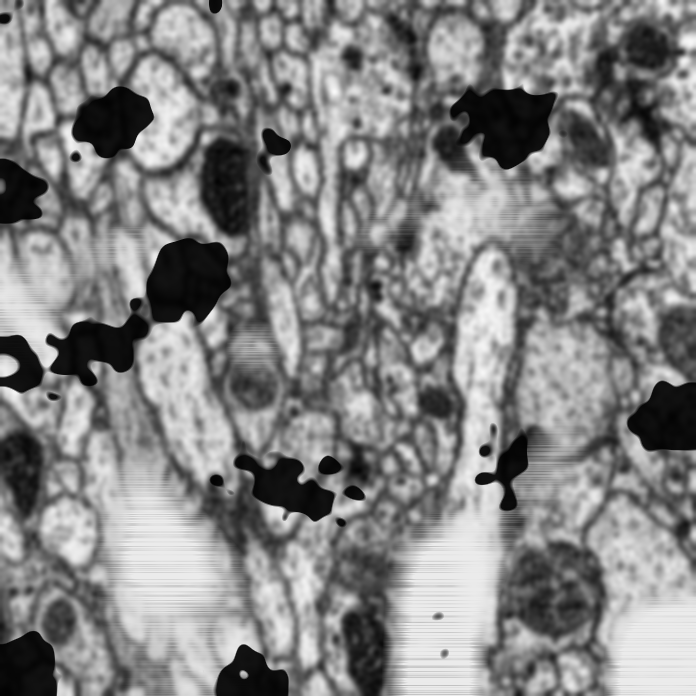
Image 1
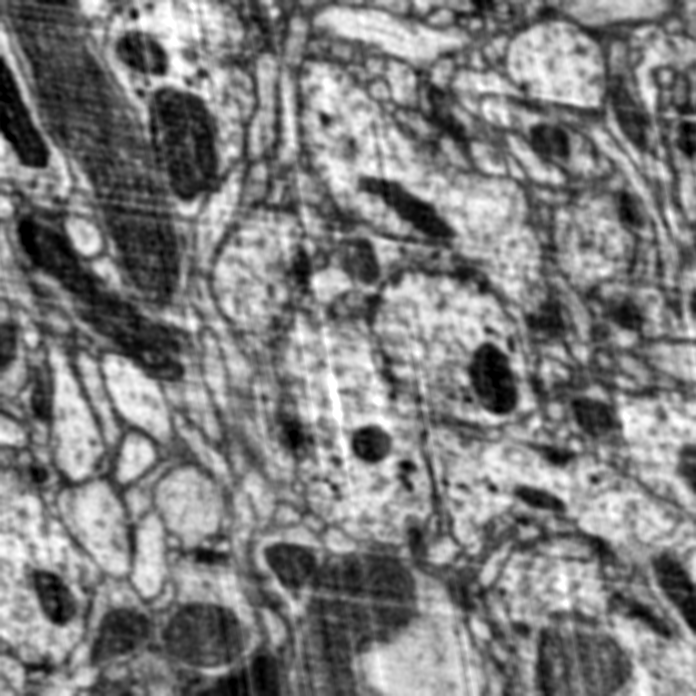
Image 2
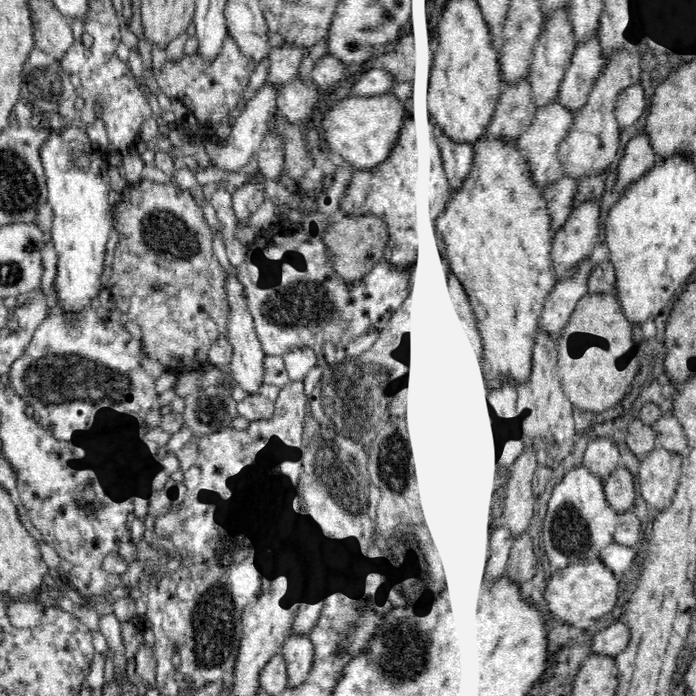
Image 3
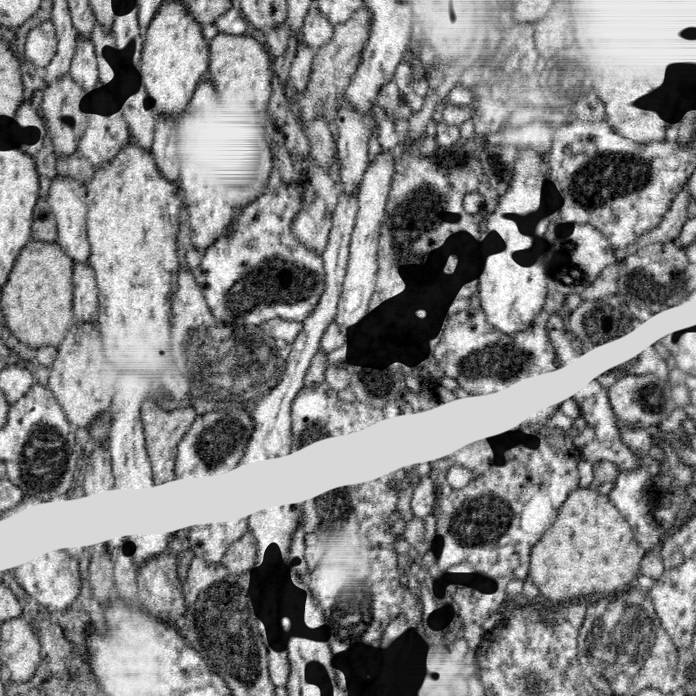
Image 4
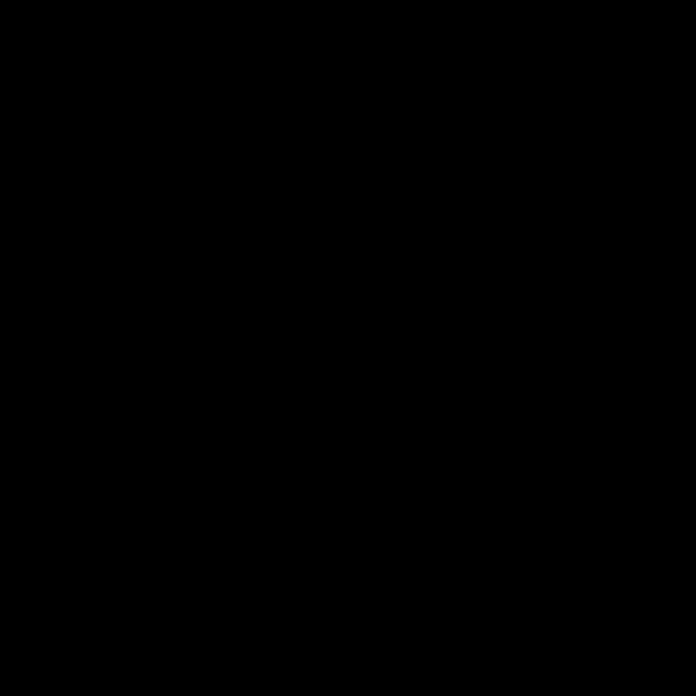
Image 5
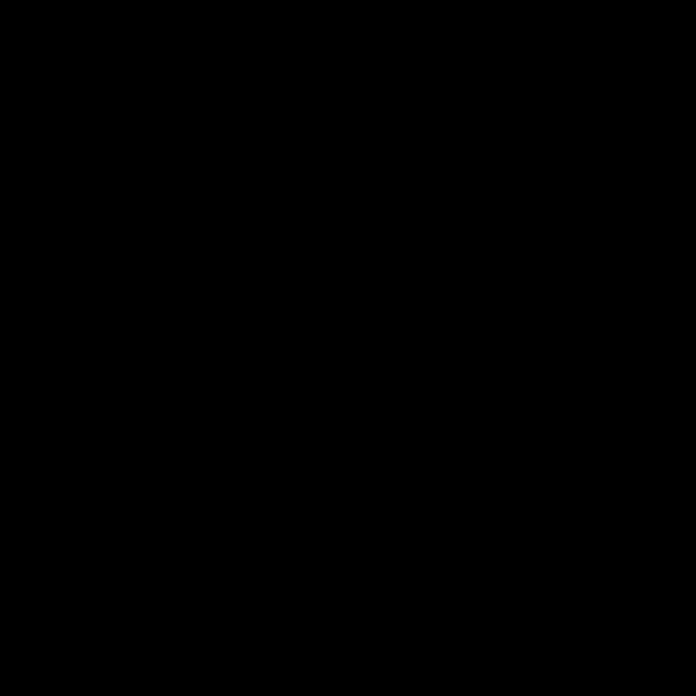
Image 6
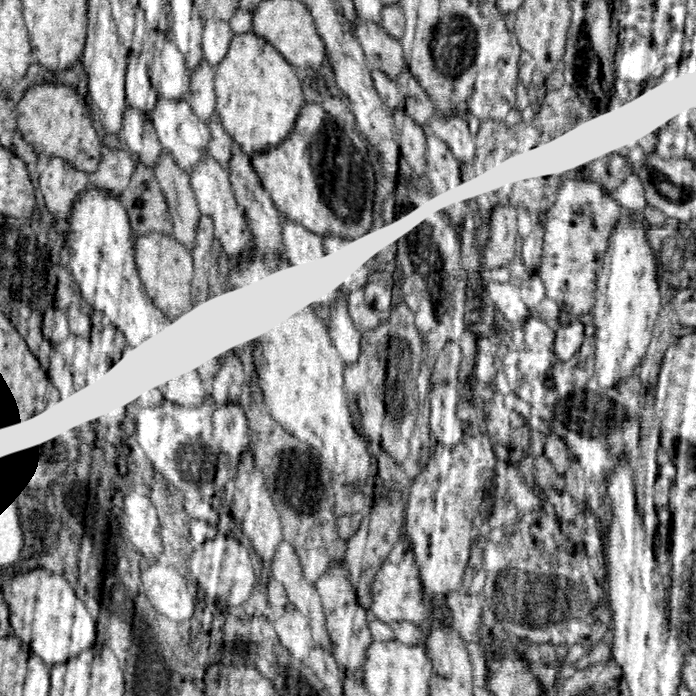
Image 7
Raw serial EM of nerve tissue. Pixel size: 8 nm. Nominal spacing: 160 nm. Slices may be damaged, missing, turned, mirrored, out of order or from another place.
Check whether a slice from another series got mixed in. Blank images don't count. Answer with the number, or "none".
2

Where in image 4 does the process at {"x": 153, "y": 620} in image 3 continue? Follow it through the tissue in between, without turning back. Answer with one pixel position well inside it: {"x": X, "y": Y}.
{"x": 348, "y": 503}

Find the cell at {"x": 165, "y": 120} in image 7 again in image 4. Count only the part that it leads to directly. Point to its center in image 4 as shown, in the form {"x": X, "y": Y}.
{"x": 84, "y": 69}

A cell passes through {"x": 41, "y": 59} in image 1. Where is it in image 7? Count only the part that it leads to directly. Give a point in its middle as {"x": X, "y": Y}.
{"x": 131, "y": 21}

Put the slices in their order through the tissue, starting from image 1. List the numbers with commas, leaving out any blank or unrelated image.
1, 7, 4, 3

